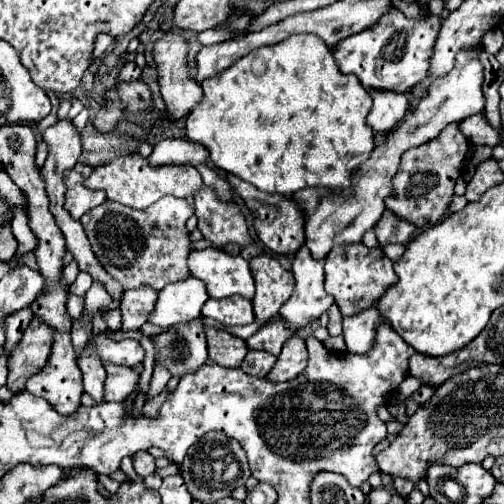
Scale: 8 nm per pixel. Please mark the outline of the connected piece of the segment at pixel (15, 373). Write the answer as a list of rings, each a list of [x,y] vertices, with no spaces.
[[[38,317],[32,319],[22,339],[8,355],[8,381],[6,387],[12,393],[24,391],[26,381],[36,375],[48,361],[50,347],[54,341],[54,329],[44,325]]]

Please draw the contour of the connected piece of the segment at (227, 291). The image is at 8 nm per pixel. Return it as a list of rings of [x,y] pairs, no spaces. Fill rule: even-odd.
[[[222,249],[192,251],[188,257],[190,273],[204,281],[212,299],[224,299],[230,295],[254,297],[254,279],[248,261],[240,255],[230,255]]]

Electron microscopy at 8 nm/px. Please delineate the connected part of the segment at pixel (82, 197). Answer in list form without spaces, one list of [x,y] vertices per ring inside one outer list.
[[[76,163],[72,169],[64,173],[64,183],[66,183],[66,193],[64,193],[64,209],[74,217],[80,219],[86,211],[92,207],[100,205],[106,201],[106,195],[102,191],[92,191],[82,185],[82,179],[92,173],[92,167],[84,163]]]

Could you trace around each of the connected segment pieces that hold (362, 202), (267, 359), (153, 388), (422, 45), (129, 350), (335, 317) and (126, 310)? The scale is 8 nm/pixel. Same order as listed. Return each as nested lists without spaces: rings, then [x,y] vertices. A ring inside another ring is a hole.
[[[478,43],[474,49],[462,49],[462,53],[458,53],[454,69],[446,73],[446,77],[438,77],[438,81],[432,81],[430,89],[426,89],[426,97],[422,97],[420,103],[410,111],[410,115],[404,117],[398,129],[392,131],[382,145],[374,147],[372,157],[366,161],[366,165],[362,165],[362,169],[354,173],[354,181],[350,183],[350,189],[346,189],[346,193],[326,193],[326,189],[300,189],[292,195],[292,199],[298,201],[300,209],[306,215],[306,247],[310,249],[310,255],[314,259],[324,259],[336,245],[362,241],[362,235],[376,225],[378,217],[386,209],[384,199],[390,195],[392,177],[404,151],[432,141],[448,123],[462,121],[484,111],[484,67],[478,59],[482,49],[482,43]]]
[[[248,351],[244,363],[242,363],[242,371],[246,371],[248,375],[254,377],[266,377],[270,373],[270,369],[274,367],[276,357],[266,353],[266,351]]]
[[[154,361],[154,375],[152,375],[152,383],[150,383],[150,393],[148,393],[148,399],[152,399],[154,395],[158,395],[158,393],[166,387],[168,379],[170,379],[168,369],[164,369],[164,365],[158,365],[158,363]]]
[[[392,9],[386,13],[378,25],[350,35],[334,47],[334,59],[342,73],[354,73],[366,89],[408,93],[422,77],[426,77],[426,69],[430,67],[430,49],[434,49],[434,41],[438,37],[440,19],[434,15],[426,15],[422,19],[408,19],[400,9]]]
[[[102,333],[102,335],[94,335],[94,347],[92,349],[100,353],[102,361],[112,361],[116,365],[136,367],[144,361],[144,349],[134,339],[114,341],[108,337],[108,333]]]
[[[336,305],[328,309],[328,333],[330,335],[340,335],[342,333],[342,313],[338,311]]]
[[[140,287],[124,293],[120,311],[122,311],[122,327],[132,329],[132,327],[142,327],[148,321],[148,313],[156,305],[158,291],[150,287]]]

